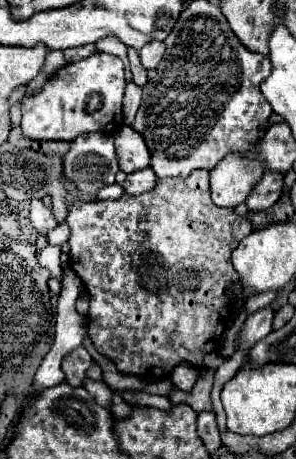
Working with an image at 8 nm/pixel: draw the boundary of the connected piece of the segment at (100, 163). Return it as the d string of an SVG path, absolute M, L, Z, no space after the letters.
M91 133L71 141L71 149L65 155L65 175L81 193L95 195L99 189L113 185L117 173L113 137Z

